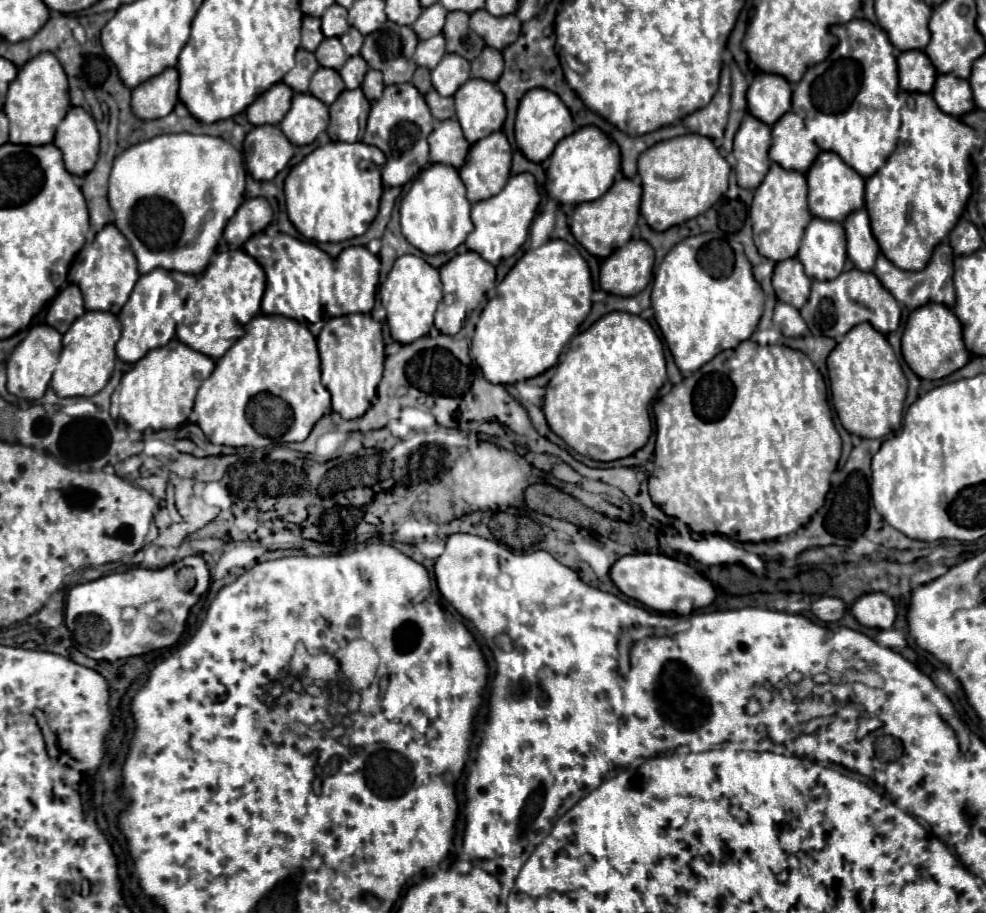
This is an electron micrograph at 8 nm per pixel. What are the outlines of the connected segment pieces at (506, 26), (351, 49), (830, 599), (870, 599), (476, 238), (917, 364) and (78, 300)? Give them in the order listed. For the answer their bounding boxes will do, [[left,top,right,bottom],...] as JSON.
[[470,10,522,50],[340,28,364,56],[812,596,848,622],[850,592,896,630],[466,172,540,264],[902,304,970,380],[46,284,86,334]]

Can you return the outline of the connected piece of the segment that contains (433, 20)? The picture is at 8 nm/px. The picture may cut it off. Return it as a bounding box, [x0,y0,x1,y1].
[412,2,448,40]

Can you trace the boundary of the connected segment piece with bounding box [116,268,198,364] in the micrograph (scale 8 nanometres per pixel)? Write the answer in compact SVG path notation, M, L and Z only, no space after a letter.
M156 268L138 278L128 302L118 314L118 320L122 324L122 336L116 344L116 354L122 362L134 364L148 350L166 346L170 342L170 338L176 332L176 324L184 314L184 302L196 280L198 280L196 274L182 274L164 268Z

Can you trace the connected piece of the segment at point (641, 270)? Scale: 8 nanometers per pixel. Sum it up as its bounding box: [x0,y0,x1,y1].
[600,238,654,296]

